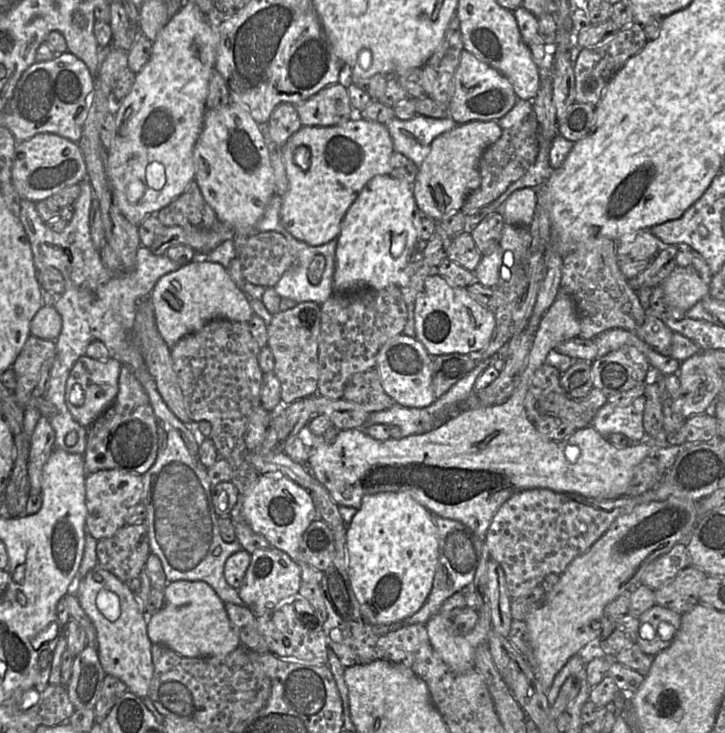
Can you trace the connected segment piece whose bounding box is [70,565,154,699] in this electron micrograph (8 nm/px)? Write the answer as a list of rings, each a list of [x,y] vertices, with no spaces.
[[[97,565],[84,578],[76,582],[70,593],[75,593],[81,607],[95,626],[98,657],[106,675],[112,675],[121,680],[127,686],[128,691],[140,699],[148,696],[154,672],[151,655],[152,642],[147,634],[148,616],[140,608],[134,592],[114,574]]]

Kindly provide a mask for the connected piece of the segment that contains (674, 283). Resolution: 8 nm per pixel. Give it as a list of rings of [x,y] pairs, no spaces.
[[[676,267],[662,282],[664,301],[673,318],[684,314],[709,295],[709,284],[690,267]]]

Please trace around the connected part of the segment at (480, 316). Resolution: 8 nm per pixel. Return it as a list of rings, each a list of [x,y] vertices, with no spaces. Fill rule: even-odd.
[[[436,269],[425,279],[424,287],[416,297],[414,319],[415,338],[424,345],[431,357],[453,353],[476,354],[489,343],[495,328],[494,312],[471,298],[465,287],[455,287],[449,284],[436,272]]]

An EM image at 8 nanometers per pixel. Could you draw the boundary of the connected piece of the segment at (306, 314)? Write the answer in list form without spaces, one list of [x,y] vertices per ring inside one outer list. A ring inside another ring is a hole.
[[[307,301],[272,315],[267,327],[267,344],[274,357],[274,373],[280,381],[284,404],[312,396],[318,392],[318,336],[321,328],[320,305]]]

